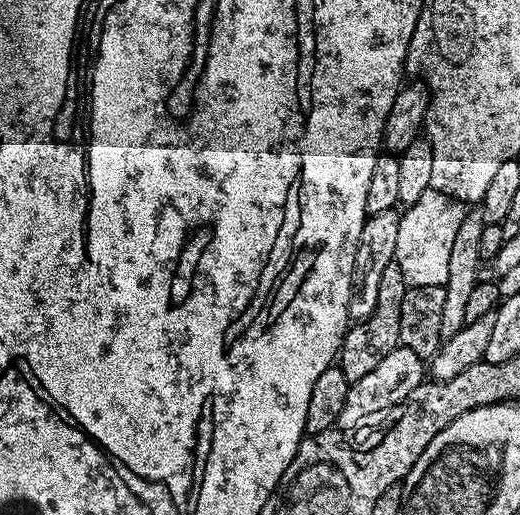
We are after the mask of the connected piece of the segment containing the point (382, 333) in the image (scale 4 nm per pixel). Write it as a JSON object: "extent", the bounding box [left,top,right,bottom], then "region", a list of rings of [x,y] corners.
{"extent":[337,263,408,381],"region":[[[395,263],[385,266],[381,273],[381,287],[377,290],[377,306],[373,306],[373,314],[369,318],[352,323],[343,335],[343,344],[339,347],[337,367],[345,374],[347,381],[365,378],[395,348],[400,347],[401,338],[401,304],[408,290],[405,274],[401,274],[401,266]]]}

